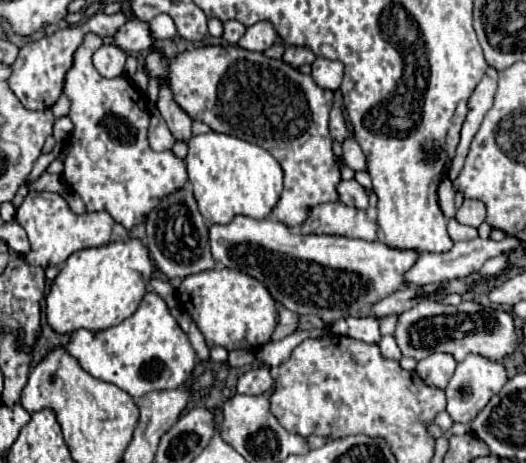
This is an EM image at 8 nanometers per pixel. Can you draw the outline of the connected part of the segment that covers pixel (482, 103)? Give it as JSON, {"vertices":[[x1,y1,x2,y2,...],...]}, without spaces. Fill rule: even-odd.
{"vertices":[[488,68,486,74,484,74,484,78,478,82,478,86,474,88,474,92,470,94,468,114,466,114,466,120,462,124,460,144,456,148,456,156,454,156,452,166,448,170,448,178,450,180,454,180,458,176,458,172,462,170,464,160,466,160,466,154,468,154,468,146,470,146,476,130,480,128,482,118,492,108,492,98,494,98,494,92,496,92,496,78,498,78,496,76,496,70,494,68]]}

